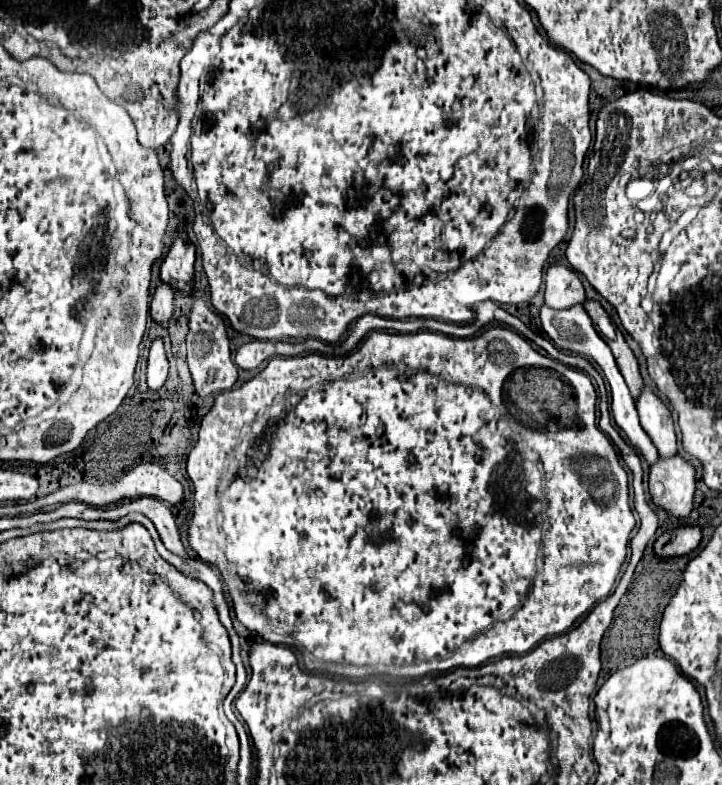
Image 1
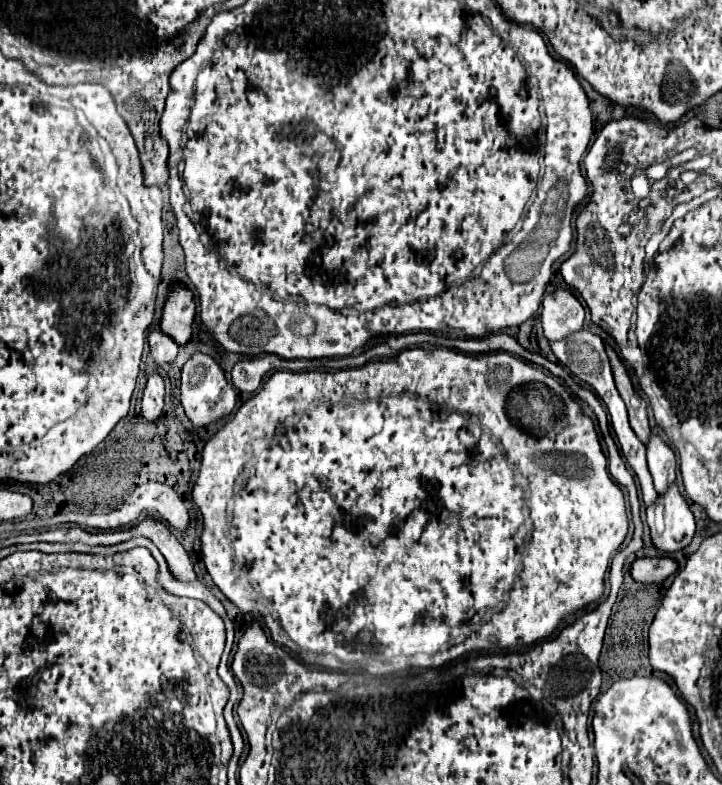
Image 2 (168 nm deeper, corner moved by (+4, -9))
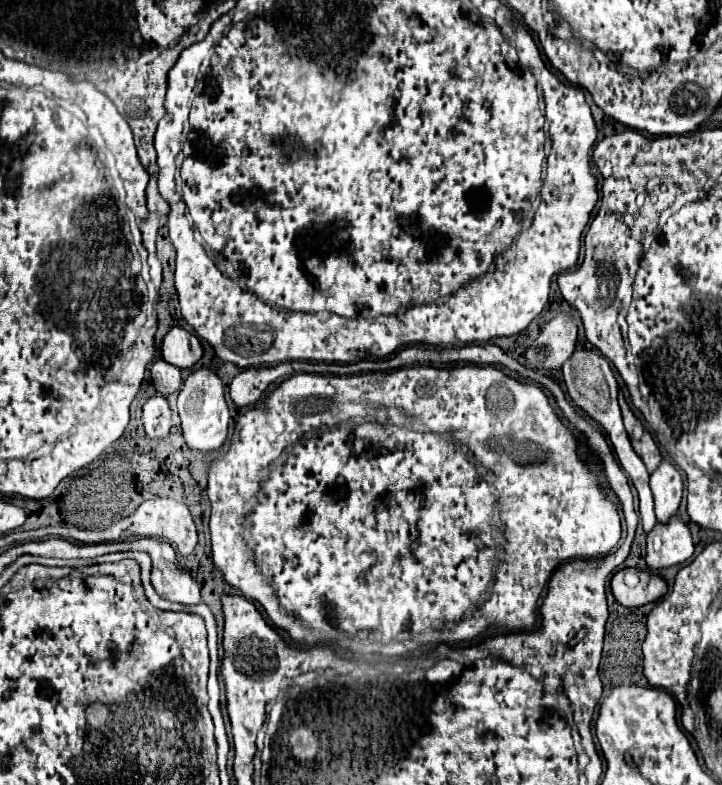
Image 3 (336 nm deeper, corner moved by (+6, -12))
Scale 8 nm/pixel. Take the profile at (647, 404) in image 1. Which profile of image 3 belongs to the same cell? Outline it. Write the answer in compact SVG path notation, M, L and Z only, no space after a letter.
M662 461L658 469L650 475L650 489L654 493L658 523L668 523L678 513L684 491L678 469L672 463Z

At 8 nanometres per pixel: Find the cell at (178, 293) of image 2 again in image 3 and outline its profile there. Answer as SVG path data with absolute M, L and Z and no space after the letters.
M172 327L162 343L162 359L178 369L192 367L202 357L200 341L184 331L182 327Z

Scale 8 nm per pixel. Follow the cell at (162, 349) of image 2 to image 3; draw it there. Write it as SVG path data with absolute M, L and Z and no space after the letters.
M158 359L152 363L150 367L150 375L152 375L152 383L156 387L156 393L160 393L162 397L168 397L172 393L176 393L182 385L182 377L180 377L180 369Z

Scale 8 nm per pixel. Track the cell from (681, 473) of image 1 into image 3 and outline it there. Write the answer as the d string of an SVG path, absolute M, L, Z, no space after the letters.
M672 517L668 525L656 525L648 535L646 563L652 571L684 563L694 553L692 537L680 517Z

